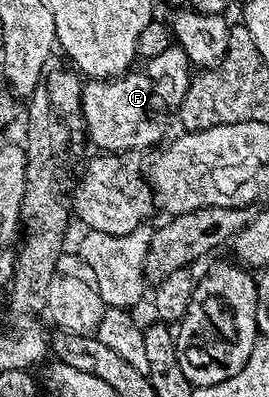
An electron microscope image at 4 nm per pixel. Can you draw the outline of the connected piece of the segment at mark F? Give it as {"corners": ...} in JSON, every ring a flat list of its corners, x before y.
{"corners":[[173,44,170,48,166,48,166,52,161,52,160,55,154,56,153,58,147,59,143,63,144,67,141,70,136,70,137,68,129,69,126,73,122,74,118,78,113,79,91,79,87,81,82,88,81,91,81,106,84,110,84,121,85,121,85,129,90,142,94,142,103,153,117,153,121,154,123,152,144,152,147,146,152,146,156,141,159,140,160,137,164,134,164,125,167,124,168,118,164,114,170,113,170,115,179,107,179,104,184,96,186,96,186,88,188,87,188,83,190,81,190,73,188,74,188,70,190,71,190,63,188,57,184,55,184,50,178,46]]}

